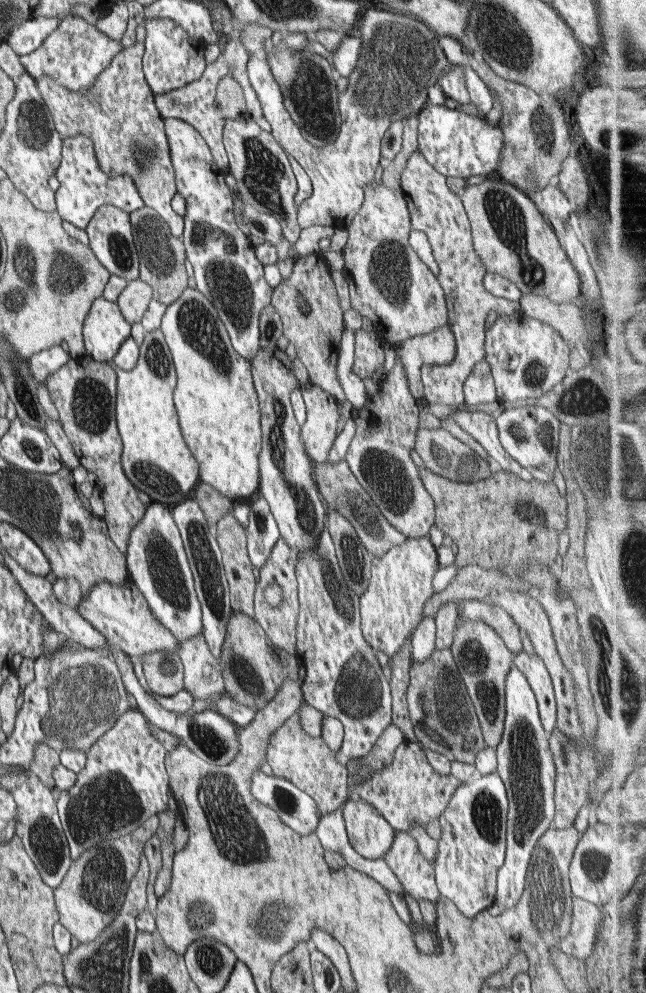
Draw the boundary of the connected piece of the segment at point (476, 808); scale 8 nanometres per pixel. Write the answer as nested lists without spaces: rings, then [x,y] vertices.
[[[481,772],[468,783],[456,787],[447,808],[439,817],[442,828],[441,838],[438,841],[439,856],[435,862],[432,862],[436,886],[441,892],[441,896],[449,898],[458,907],[458,910],[468,918],[474,918],[480,911],[495,904],[497,873],[505,861],[508,810],[507,790],[499,774],[497,772],[492,774]]]

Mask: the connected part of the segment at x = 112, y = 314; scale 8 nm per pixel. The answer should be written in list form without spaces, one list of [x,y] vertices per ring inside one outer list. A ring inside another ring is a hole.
[[[103,296],[97,298],[83,325],[87,358],[99,362],[113,360],[128,337],[131,337],[131,325],[123,317],[118,303]]]

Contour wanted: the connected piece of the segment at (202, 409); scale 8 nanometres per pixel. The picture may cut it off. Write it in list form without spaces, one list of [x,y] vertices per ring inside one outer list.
[[[186,287],[172,304],[167,305],[159,328],[171,351],[177,375],[173,402],[179,416],[181,433],[198,462],[201,482],[213,486],[226,499],[238,502],[246,496],[252,496],[259,488],[262,431],[251,361],[236,353],[216,307],[198,289]]]

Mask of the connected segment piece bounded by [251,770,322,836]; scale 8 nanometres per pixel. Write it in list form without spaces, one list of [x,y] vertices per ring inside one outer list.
[[[259,770],[251,776],[251,791],[258,799],[258,802],[262,802],[262,804],[269,808],[274,808],[274,812],[278,814],[282,822],[289,828],[292,828],[296,833],[302,836],[315,833],[322,814],[318,810],[314,799],[309,794],[296,788],[289,780],[280,778],[274,774],[267,776]]]

